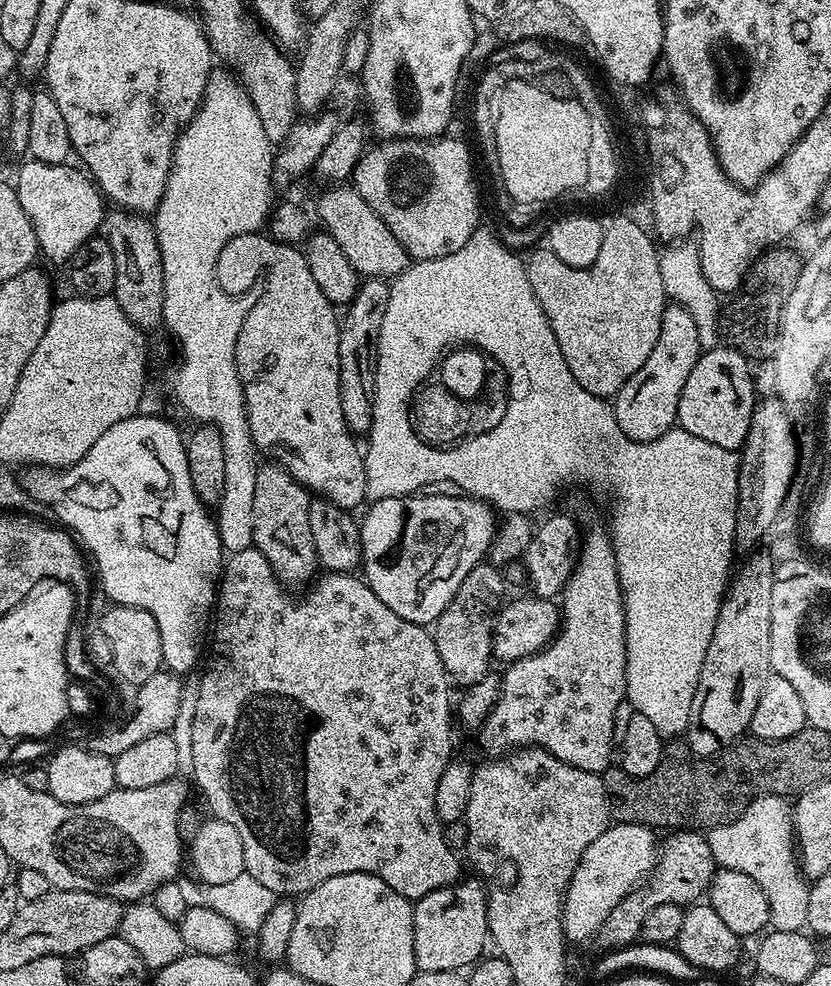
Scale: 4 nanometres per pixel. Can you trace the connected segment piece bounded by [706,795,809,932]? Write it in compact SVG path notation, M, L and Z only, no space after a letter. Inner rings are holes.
M758 797L734 822L709 829L706 838L719 867L738 870L762 887L770 906L769 925L773 931L797 932L806 926L809 883L799 868L791 805L785 797Z

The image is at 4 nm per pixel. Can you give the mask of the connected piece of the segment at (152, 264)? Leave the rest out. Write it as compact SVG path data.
M112 210L104 217L103 235L114 250L114 295L118 306L137 326L161 323L166 307L164 292L164 267L160 247L156 241L156 229L147 215L123 210Z

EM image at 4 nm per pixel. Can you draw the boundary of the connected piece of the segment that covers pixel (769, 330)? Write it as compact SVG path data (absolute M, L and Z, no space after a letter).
M773 246L753 262L746 277L746 289L733 295L732 300L723 305L720 313L719 339L725 345L738 350L747 356L749 361L771 361L778 346L778 330L780 315L786 298L790 298L790 290L794 290L794 282L798 282L802 256L789 246Z

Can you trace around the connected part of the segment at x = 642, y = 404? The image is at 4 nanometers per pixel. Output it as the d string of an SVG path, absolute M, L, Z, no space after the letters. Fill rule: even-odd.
M669 303L662 314L658 342L654 342L650 358L642 362L638 374L634 374L614 397L616 421L626 438L645 444L662 438L662 434L666 434L677 423L678 398L701 351L694 318L690 318L688 311L680 304Z

